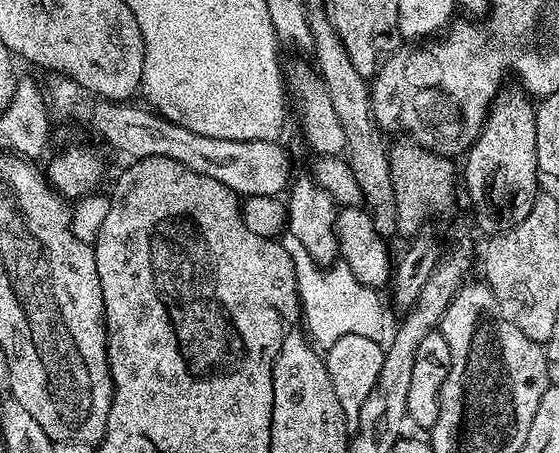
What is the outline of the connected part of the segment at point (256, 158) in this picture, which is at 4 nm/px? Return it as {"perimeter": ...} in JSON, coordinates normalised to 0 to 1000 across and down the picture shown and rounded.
{"perimeter":[[[102,168],[95,183],[84,190],[84,225],[93,249],[109,260],[132,260],[138,269],[154,269],[181,305],[190,305],[216,340],[225,340],[225,351],[243,353],[263,344],[299,344],[306,353],[320,353],[342,380],[356,380],[363,389],[377,389],[377,397],[392,397],[392,406],[406,406],[428,433],[470,433],[485,428],[501,430],[519,408],[517,340],[490,309],[399,309],[385,300],[356,300],[342,291],[342,283],[327,283],[306,265],[290,260],[286,252],[258,232],[218,230],[193,221],[175,221],[159,201],[150,199],[131,172]]]}

